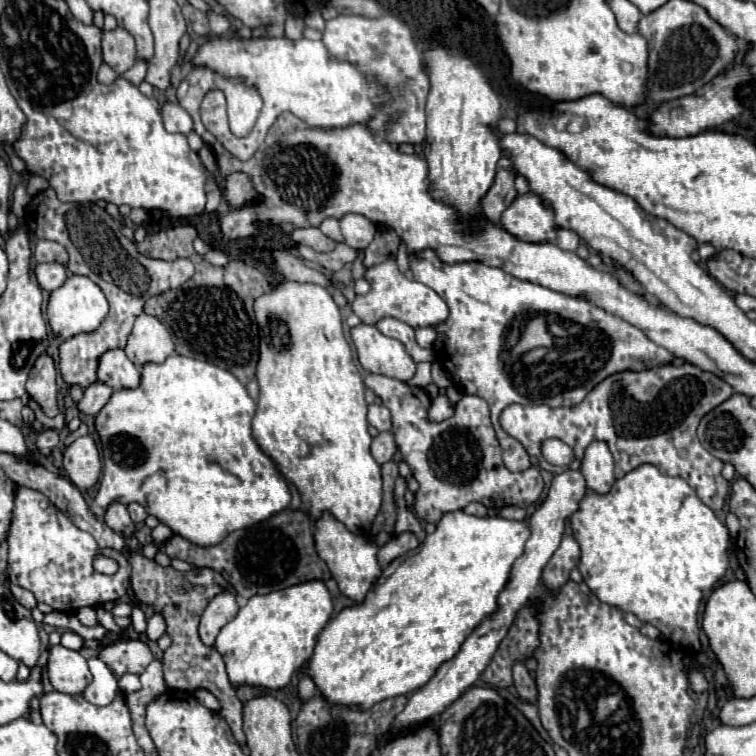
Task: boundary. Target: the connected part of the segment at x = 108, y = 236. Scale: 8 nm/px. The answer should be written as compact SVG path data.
M53 189L41 191L31 199L25 209L25 221L35 239L61 243L69 253L67 269L77 275L87 275L91 281L95 281L109 301L111 309L107 321L103 321L95 333L81 333L59 345L59 371L63 381L67 385L79 385L81 389L87 389L97 381L101 355L109 349L123 349L127 345L135 317L143 313L145 301L169 289L179 289L193 277L195 265L189 259L157 261L141 255L135 249L135 243L121 235L117 221L113 221L105 209L97 207L95 203L61 203Z

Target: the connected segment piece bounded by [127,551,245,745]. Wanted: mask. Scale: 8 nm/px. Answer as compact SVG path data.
M129 551L127 553L129 565L131 565L131 589L137 603L153 607L155 613L161 613L167 623L167 635L171 637L171 647L163 655L163 671L165 671L165 683L171 689L177 691L195 691L199 687L211 691L219 703L219 715L227 721L231 727L235 739L239 745L245 745L243 735L243 703L237 699L235 689L227 681L225 663L221 655L213 647L205 647L197 635L197 625L203 609L207 603L229 589L229 583L223 579L221 573L213 569L191 569L187 573L175 571L171 567L161 567L153 559L147 559L141 553Z

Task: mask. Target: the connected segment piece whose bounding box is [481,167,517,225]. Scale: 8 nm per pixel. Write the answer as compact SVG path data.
M499 167L493 187L489 189L489 193L487 193L487 195L483 197L483 201L481 201L483 215L485 215L491 223L497 225L501 213L503 213L515 199L517 199L515 177L513 177L507 169Z

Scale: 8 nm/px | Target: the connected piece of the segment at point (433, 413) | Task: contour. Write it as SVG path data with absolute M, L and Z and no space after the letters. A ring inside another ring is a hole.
M441 393L439 397L433 399L433 403L431 403L431 407L429 407L429 421L439 423L439 421L445 421L445 419L451 417L451 415L453 415L453 407L449 405L447 397Z

